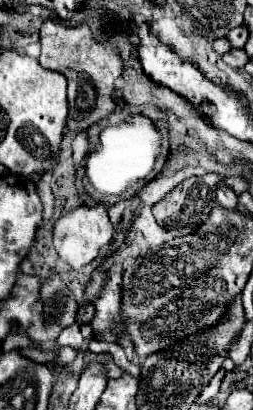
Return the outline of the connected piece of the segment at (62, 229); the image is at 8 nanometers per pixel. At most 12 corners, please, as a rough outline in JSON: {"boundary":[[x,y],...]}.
{"boundary":[[104,206],[54,224],[54,248],[80,270],[114,238]]}

